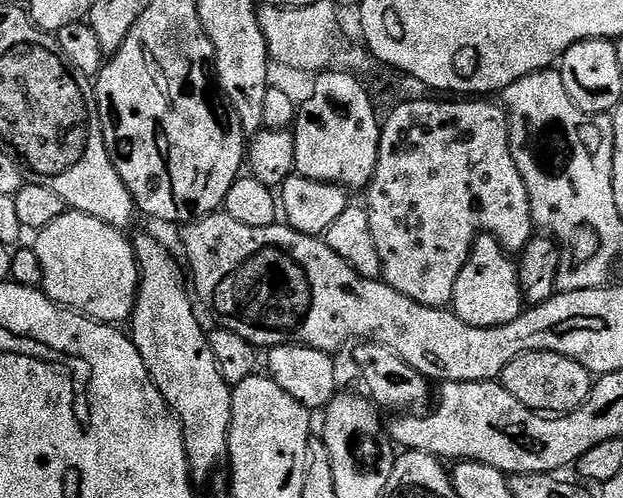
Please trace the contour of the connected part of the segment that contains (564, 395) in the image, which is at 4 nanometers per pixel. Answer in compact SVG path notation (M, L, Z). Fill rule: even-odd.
M523 353L510 367L506 367L500 378L502 385L528 409L545 415L571 413L588 397L594 384L588 370L583 369L574 359L557 353Z

